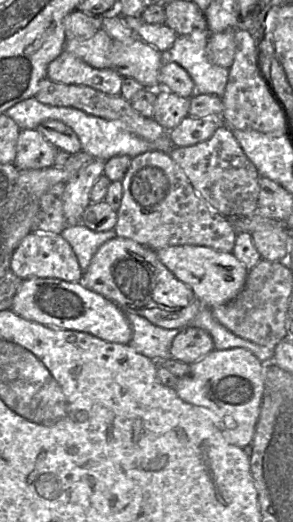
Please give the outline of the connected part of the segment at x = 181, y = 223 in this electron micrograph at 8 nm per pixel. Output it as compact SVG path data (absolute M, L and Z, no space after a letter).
M147 151L135 156L131 159L121 183L122 199L114 227L117 237L131 239L154 251L170 246L194 245L210 247L221 252L232 252L237 234L232 226L232 218L227 218L212 209L197 194L188 177L168 153Z

